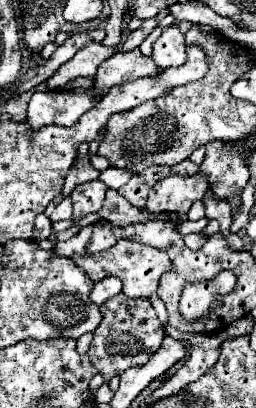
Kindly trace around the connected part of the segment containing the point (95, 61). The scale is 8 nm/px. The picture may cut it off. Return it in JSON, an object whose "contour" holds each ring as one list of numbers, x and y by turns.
{"contour":[[88,43,84,49,80,49,70,61,60,65,60,69,46,81,48,89,60,89,66,87,70,81,78,77,94,77,100,63,116,53,116,49,108,49,100,43]]}

